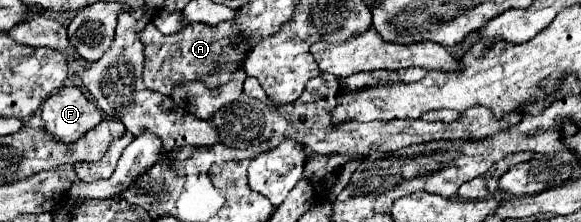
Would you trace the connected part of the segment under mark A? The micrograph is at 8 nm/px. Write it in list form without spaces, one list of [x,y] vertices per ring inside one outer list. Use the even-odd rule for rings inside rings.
[[[221,22],[217,26],[207,24],[189,24],[177,34],[161,34],[153,24],[149,24],[139,36],[145,44],[145,68],[143,82],[147,88],[153,88],[159,94],[169,96],[173,86],[181,86],[181,82],[193,82],[201,78],[205,86],[223,86],[231,82],[233,70],[243,68],[245,54],[249,54],[249,46],[237,46],[237,26],[231,22]]]

